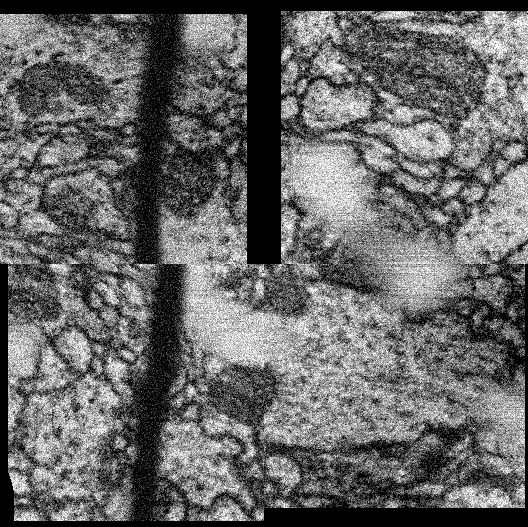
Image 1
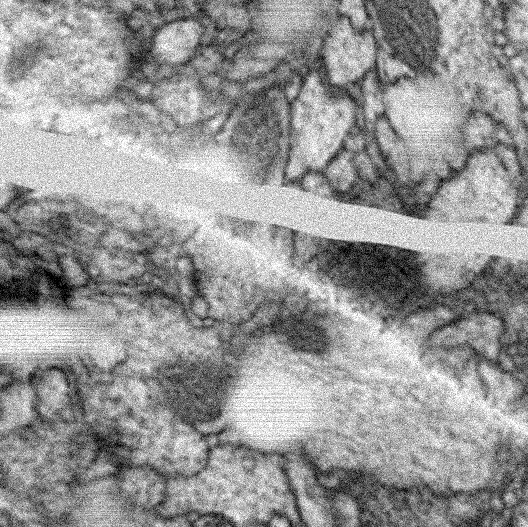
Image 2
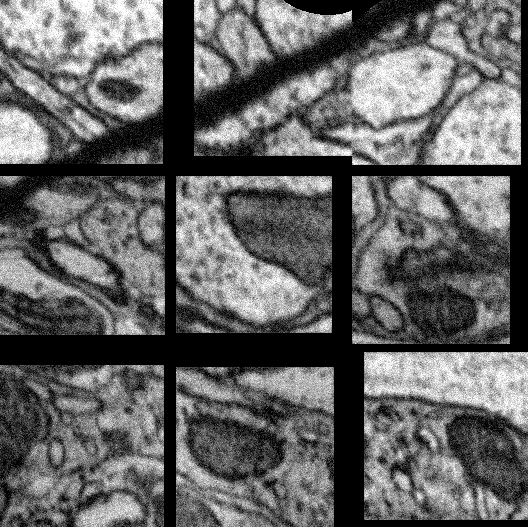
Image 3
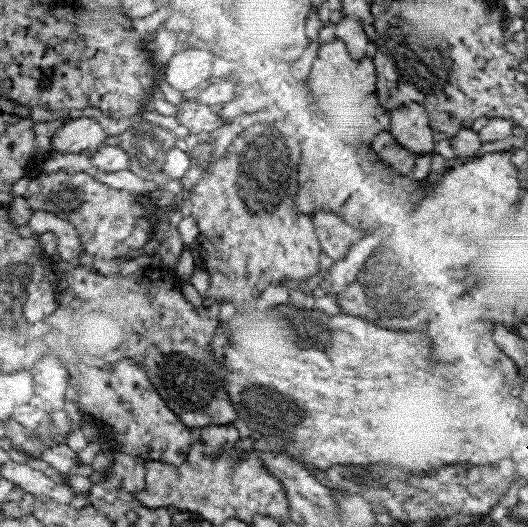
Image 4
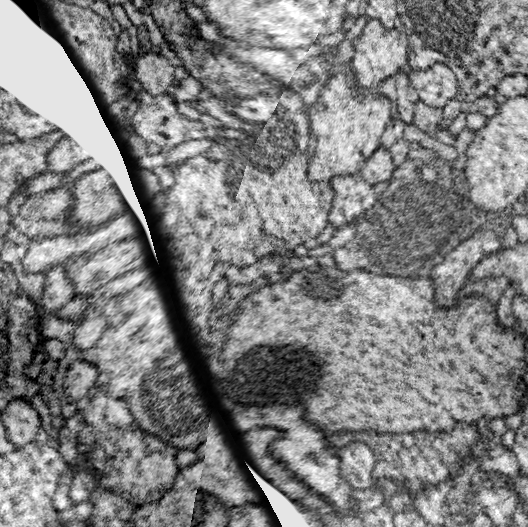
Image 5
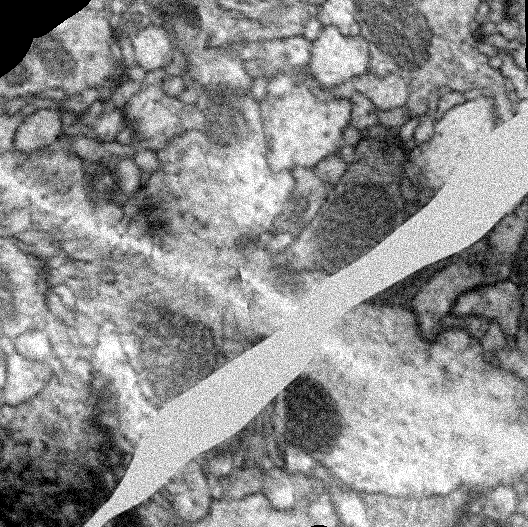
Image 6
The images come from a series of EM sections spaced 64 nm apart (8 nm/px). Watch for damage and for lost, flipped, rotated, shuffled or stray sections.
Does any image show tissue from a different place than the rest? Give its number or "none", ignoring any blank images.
3

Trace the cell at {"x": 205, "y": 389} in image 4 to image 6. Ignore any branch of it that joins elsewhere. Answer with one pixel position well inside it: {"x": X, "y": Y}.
{"x": 177, "y": 344}

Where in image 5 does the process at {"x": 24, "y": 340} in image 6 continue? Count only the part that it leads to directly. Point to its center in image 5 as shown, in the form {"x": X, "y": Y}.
{"x": 23, "y": 422}

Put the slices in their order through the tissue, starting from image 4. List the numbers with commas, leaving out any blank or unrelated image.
4, 2, 5, 1, 6

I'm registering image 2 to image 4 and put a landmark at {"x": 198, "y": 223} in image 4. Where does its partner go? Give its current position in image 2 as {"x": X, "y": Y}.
{"x": 195, "y": 261}

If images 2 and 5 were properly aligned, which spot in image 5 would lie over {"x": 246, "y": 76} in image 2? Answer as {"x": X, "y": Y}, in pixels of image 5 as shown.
{"x": 230, "y": 117}

